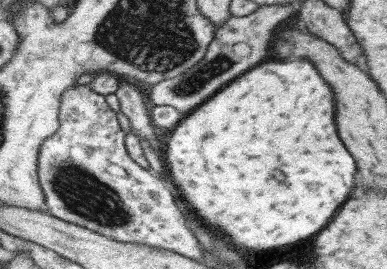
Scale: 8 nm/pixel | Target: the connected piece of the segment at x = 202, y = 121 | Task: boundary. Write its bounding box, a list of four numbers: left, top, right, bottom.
[163,59,356,250]

